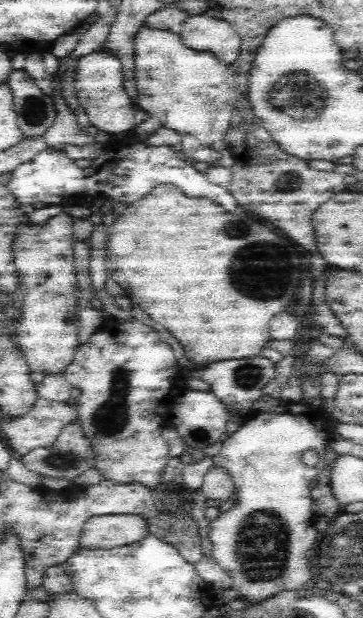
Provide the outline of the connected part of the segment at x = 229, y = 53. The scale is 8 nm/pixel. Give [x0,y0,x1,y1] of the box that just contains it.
[177,16,241,62]

